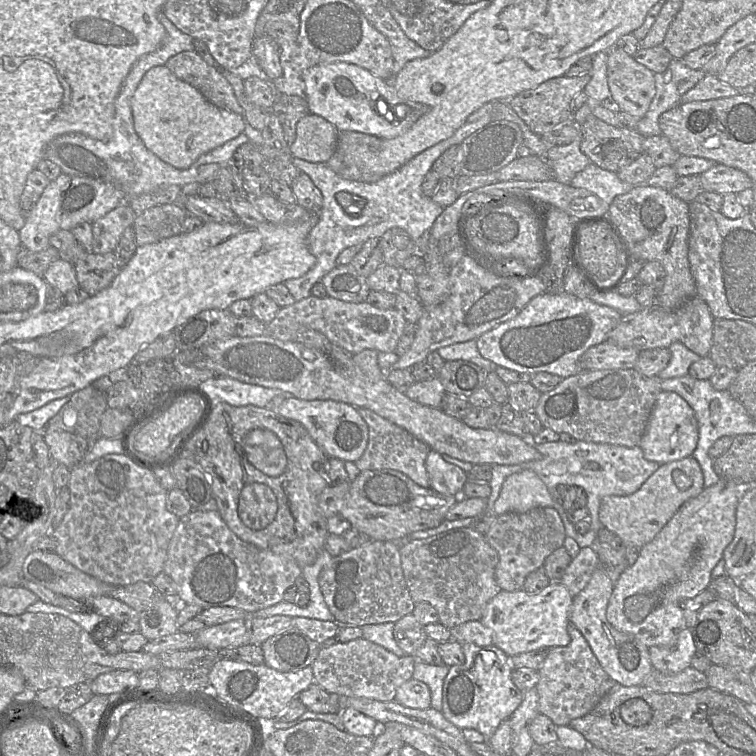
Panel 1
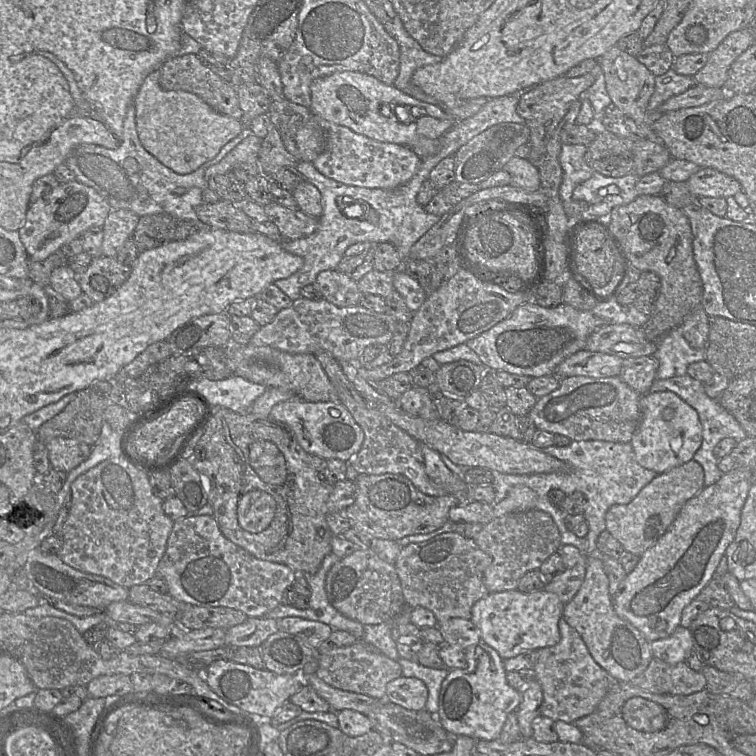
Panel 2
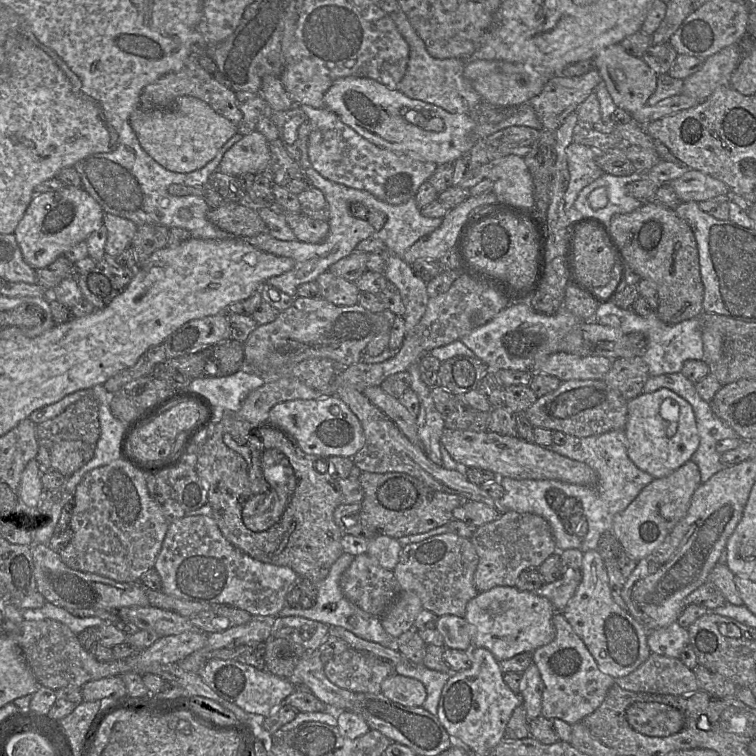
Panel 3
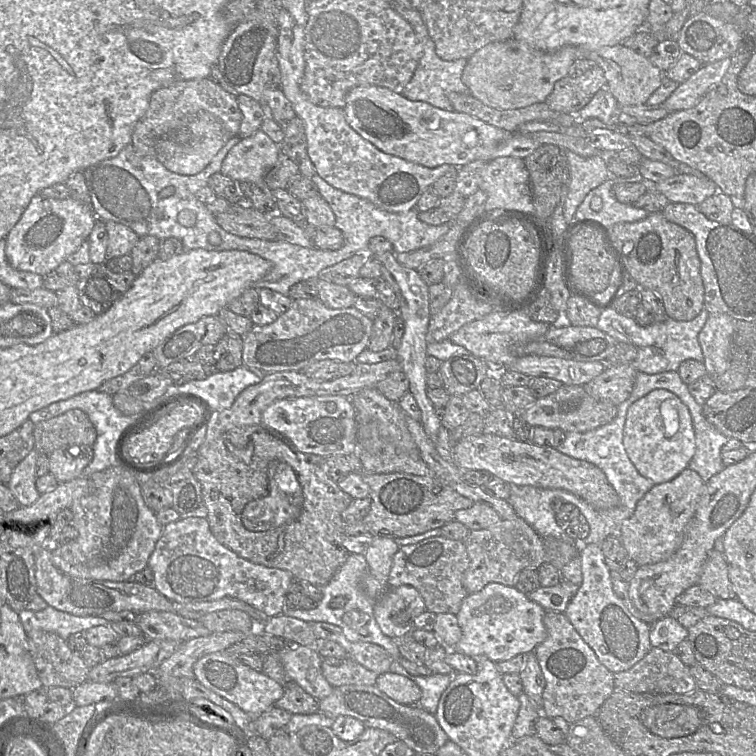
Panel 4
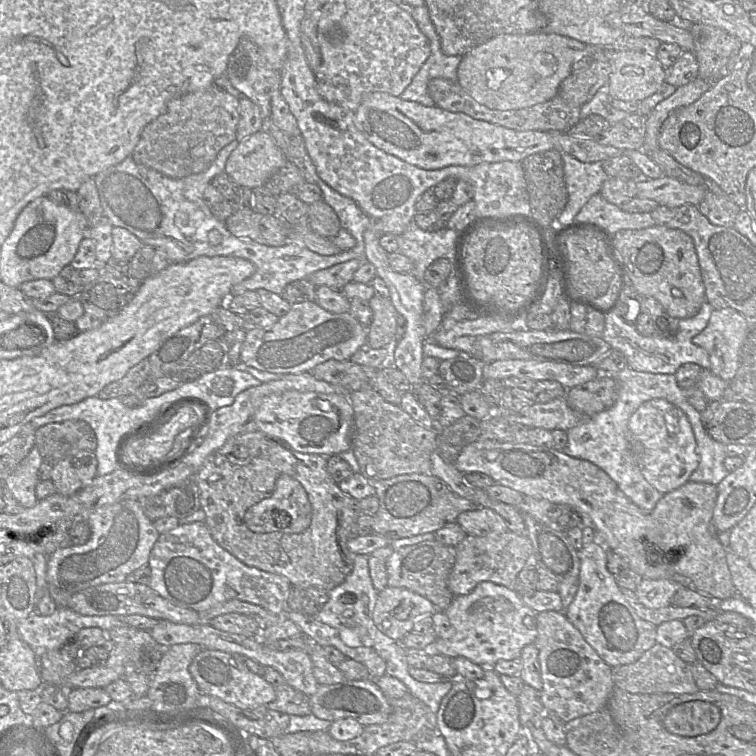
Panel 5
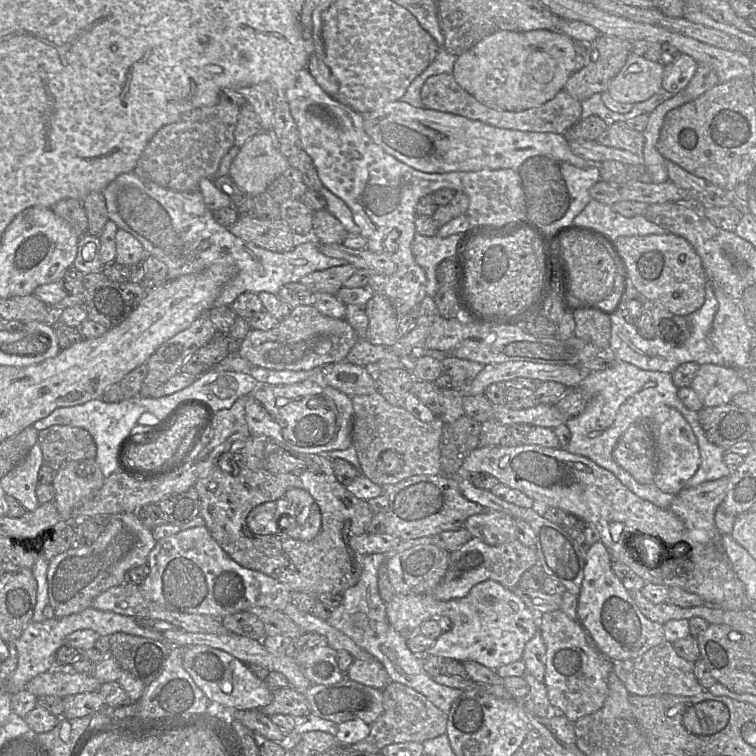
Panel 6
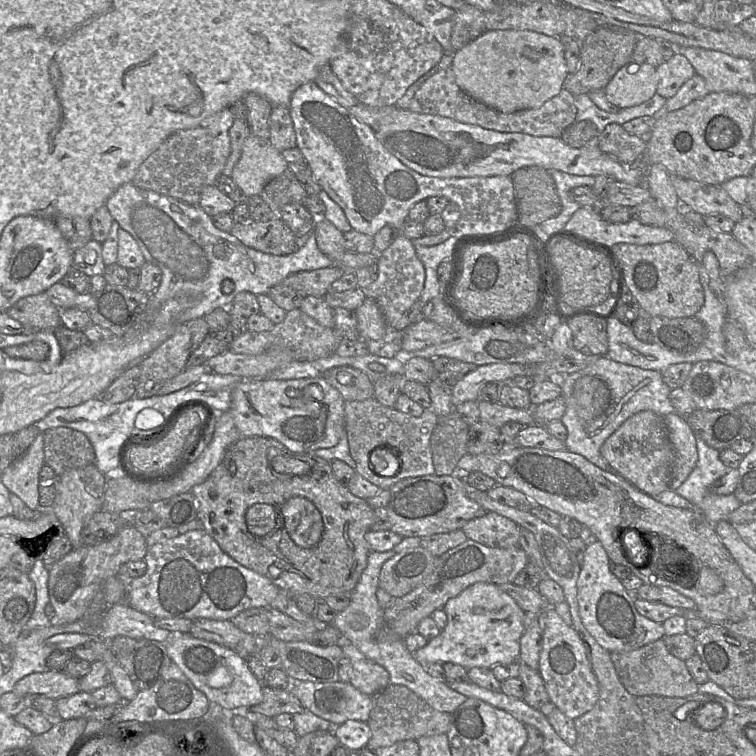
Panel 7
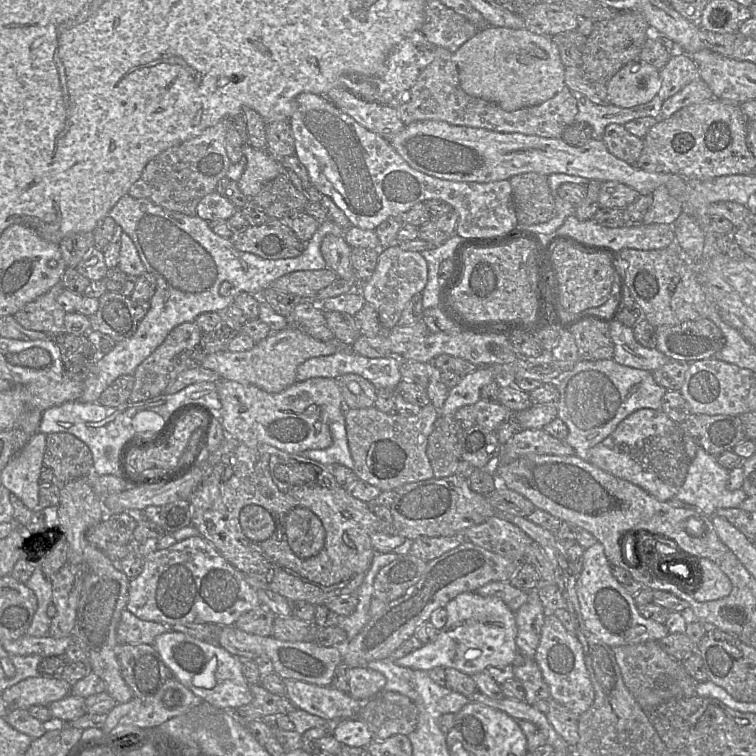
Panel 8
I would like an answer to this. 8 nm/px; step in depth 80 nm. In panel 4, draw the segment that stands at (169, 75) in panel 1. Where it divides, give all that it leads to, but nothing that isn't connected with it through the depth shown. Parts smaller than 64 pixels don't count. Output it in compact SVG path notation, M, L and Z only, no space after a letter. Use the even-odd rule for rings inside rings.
M199 111L190 121L187 134L187 139L183 141L163 139L158 143L156 158L166 169L181 175L195 175L205 169L230 138L219 119L207 111Z

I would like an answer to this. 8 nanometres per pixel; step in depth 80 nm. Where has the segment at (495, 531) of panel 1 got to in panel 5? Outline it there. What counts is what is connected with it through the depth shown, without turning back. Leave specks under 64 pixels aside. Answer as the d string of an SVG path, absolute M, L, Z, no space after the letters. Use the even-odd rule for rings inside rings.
M511 530L499 535L466 535L455 549L455 563L448 578L448 588L454 596L467 595L476 585L484 581L514 588L515 580L521 570L537 567L528 535L518 535Z

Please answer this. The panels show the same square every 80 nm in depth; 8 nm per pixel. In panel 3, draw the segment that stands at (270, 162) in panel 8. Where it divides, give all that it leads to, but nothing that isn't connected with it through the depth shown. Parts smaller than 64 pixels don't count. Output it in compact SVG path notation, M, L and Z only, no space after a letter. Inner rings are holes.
M254 130L242 136L222 157L216 172L238 177L242 174L261 173L270 160L269 142Z

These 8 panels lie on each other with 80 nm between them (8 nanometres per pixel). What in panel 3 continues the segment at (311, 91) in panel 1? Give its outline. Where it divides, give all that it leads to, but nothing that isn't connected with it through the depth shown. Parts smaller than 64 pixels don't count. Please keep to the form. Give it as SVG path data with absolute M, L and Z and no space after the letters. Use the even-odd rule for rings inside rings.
M348 76L336 80L324 95L324 107L376 146L437 165L454 164L479 140L475 135L477 122L470 115L449 113L439 106L409 98L399 90L389 89L370 78ZM402 108L420 112L427 121L432 117L442 119L444 130L432 132L407 122L400 113Z

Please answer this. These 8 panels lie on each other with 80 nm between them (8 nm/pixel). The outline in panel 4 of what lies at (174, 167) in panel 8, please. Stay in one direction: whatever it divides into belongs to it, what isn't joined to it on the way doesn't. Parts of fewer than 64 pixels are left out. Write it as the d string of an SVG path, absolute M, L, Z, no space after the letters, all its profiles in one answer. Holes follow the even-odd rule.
M210 78L178 81L154 91L150 96L148 109L132 132L131 144L135 153L140 157L157 157L158 143L161 140L186 140L187 126L199 111L207 111L219 119L230 137L238 134L242 114L234 95Z

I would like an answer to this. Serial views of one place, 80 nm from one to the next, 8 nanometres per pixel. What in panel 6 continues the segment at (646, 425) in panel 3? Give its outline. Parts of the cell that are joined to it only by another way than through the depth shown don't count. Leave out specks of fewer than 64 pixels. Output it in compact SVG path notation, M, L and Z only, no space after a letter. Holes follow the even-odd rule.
M669 406L656 408L648 420L648 427L654 438L656 451L656 472L653 483L664 493L677 495L685 488L686 482L700 465L696 437L683 415Z

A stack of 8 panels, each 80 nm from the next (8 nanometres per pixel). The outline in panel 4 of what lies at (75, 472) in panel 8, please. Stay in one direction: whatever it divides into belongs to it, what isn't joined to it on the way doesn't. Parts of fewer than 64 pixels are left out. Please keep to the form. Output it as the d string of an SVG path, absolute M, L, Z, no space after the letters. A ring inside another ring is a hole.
M81 409L67 412L34 425L34 448L39 454L49 455L62 446L88 445L93 447L96 429L89 416Z

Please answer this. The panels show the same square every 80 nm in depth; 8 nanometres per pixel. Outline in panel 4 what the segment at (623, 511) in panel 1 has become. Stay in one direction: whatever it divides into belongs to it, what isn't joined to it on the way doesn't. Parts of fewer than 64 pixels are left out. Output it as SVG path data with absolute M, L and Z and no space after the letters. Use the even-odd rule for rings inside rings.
M687 467L674 479L655 484L638 501L633 514L622 523L619 535L628 557L634 560L638 567L667 560L679 549L683 542L685 527L693 518L697 504L703 495L703 485L704 481L699 474Z

